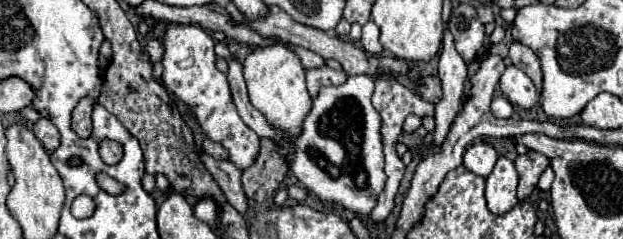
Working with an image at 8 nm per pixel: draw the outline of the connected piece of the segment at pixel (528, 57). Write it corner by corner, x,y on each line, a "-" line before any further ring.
513,43
513,45
509,47
509,59
513,61
515,67
519,67
521,71
525,71
525,73
533,79
537,91
541,91
541,77
543,77
543,75
541,75
539,57
537,57
529,47
525,47
525,45
521,45
521,43

